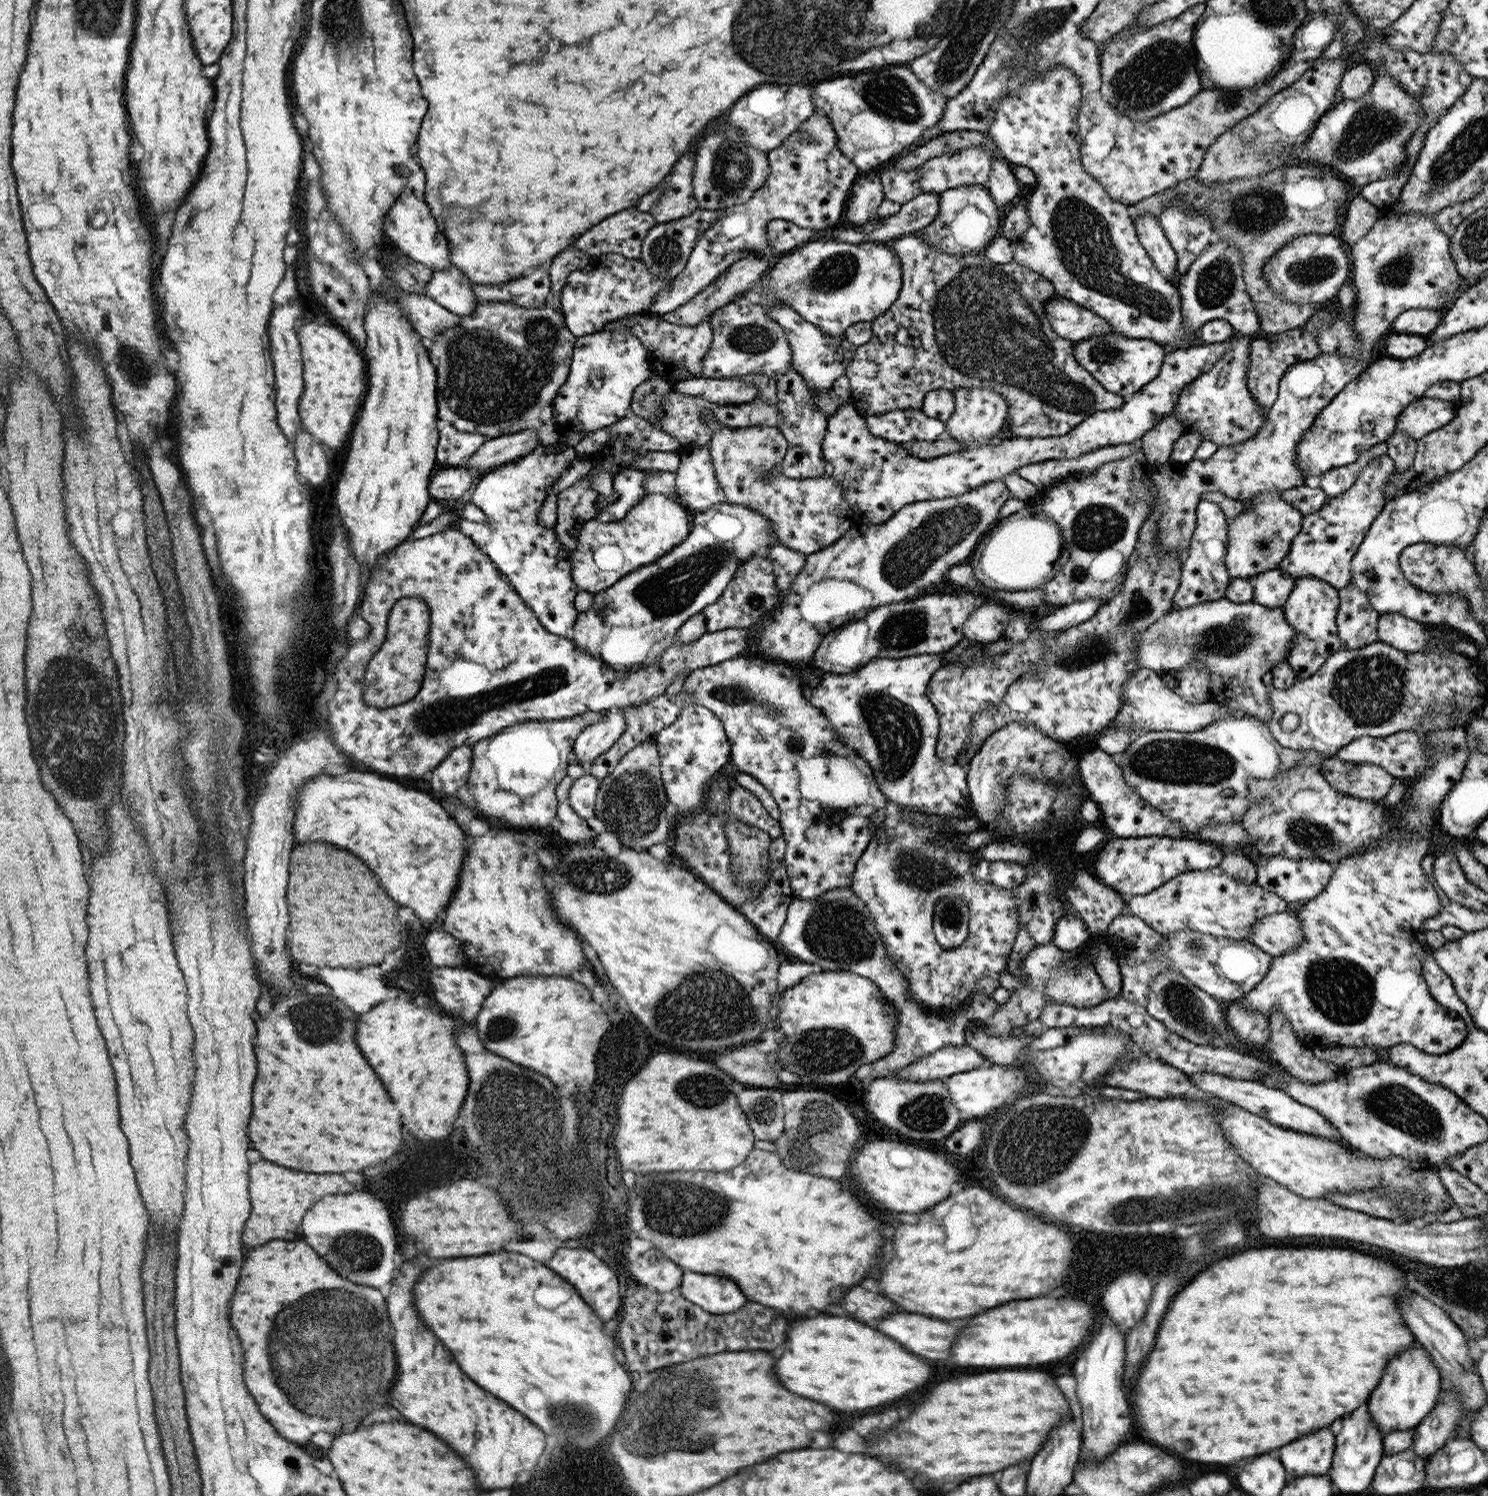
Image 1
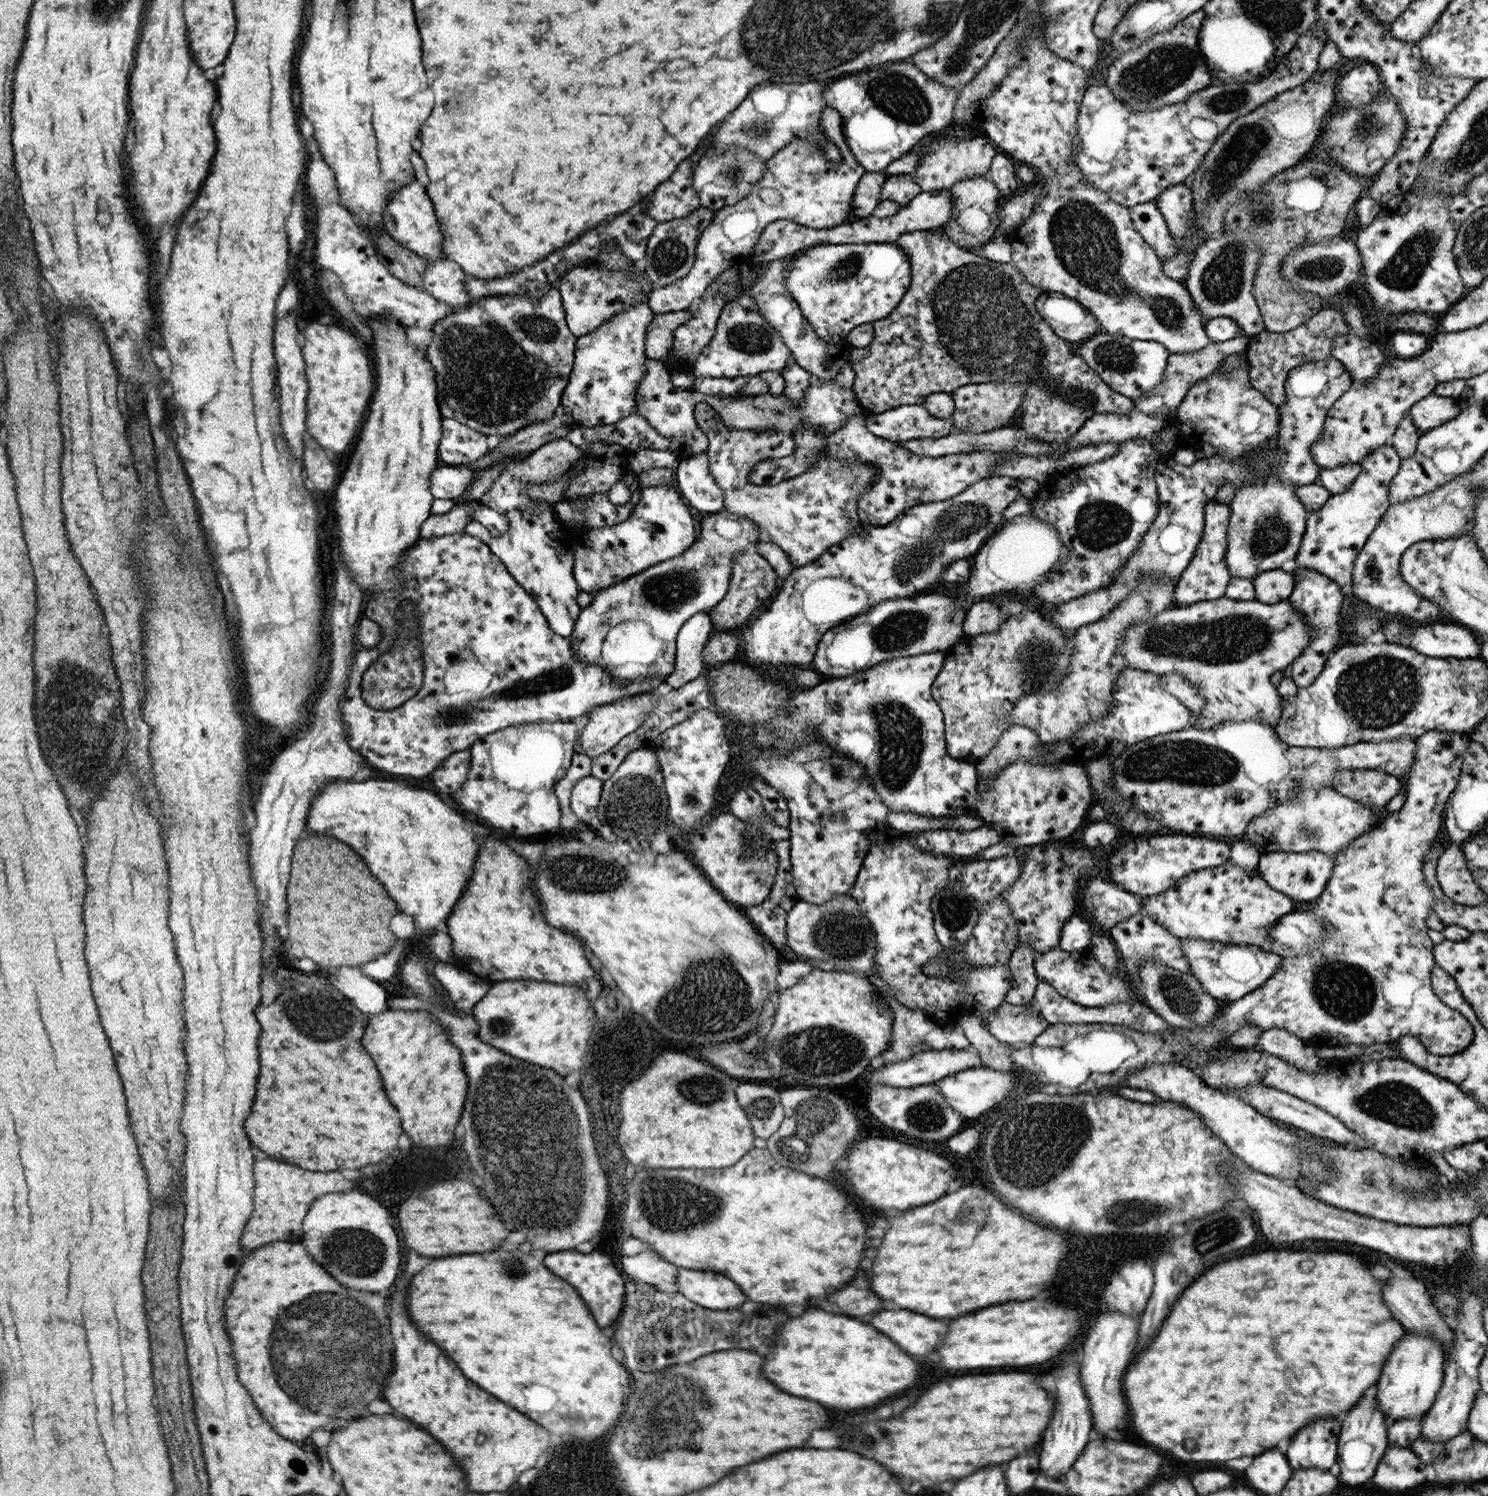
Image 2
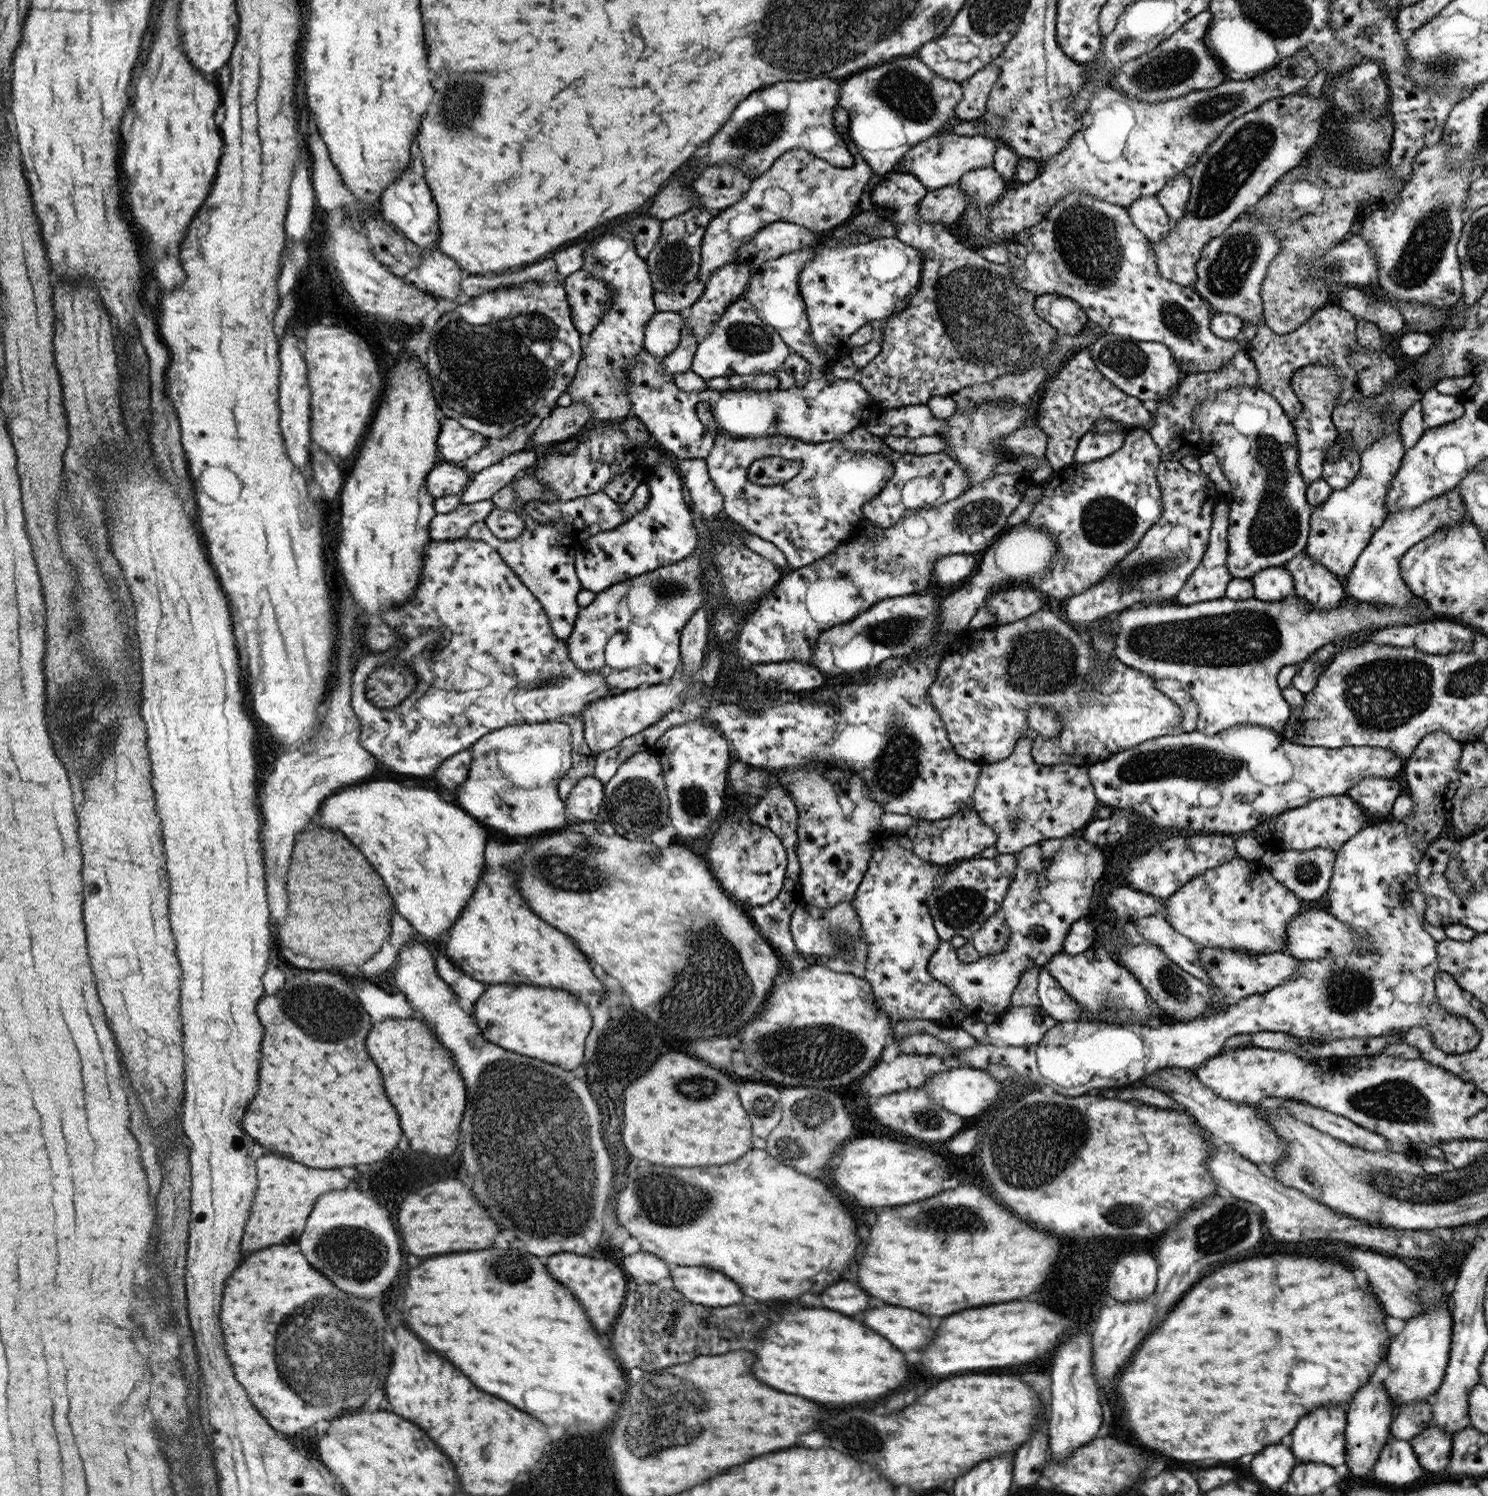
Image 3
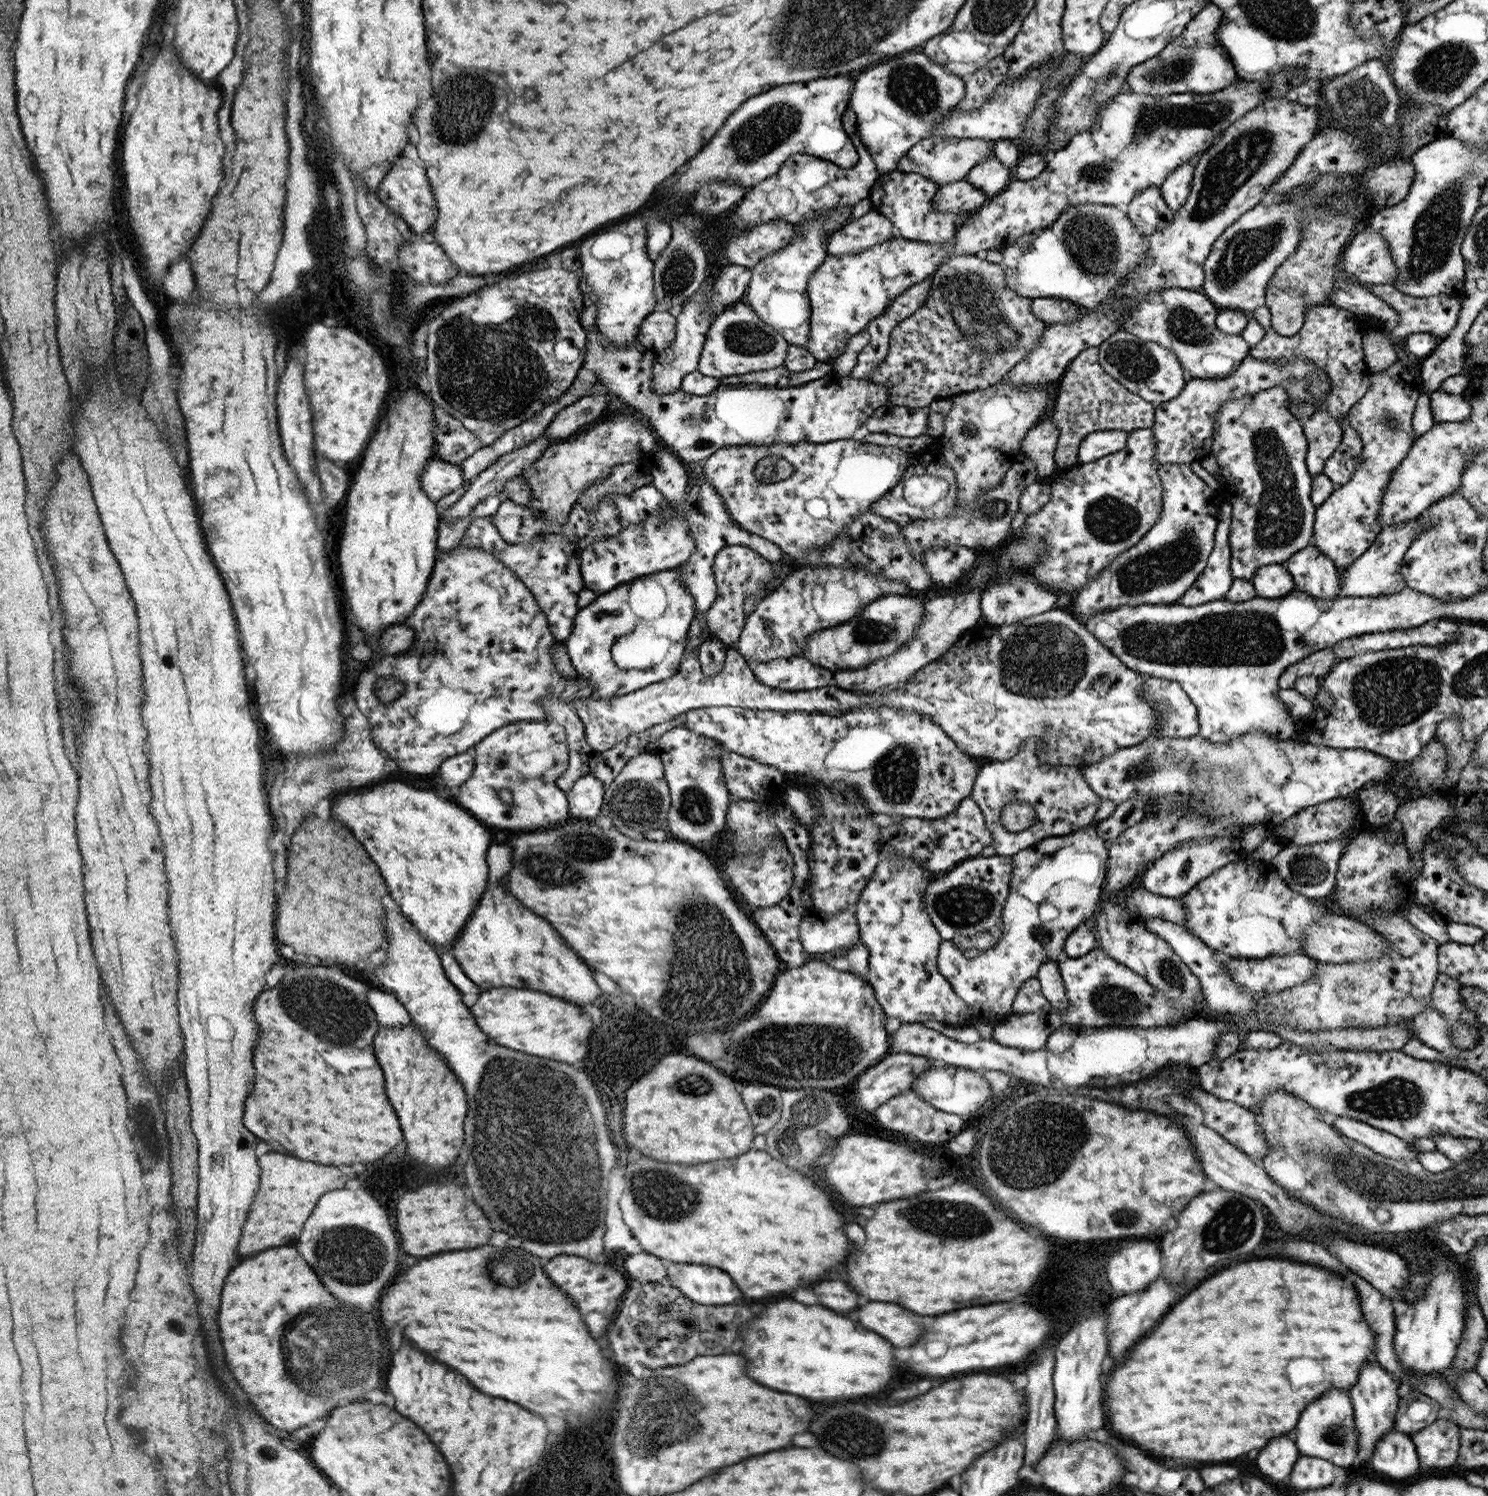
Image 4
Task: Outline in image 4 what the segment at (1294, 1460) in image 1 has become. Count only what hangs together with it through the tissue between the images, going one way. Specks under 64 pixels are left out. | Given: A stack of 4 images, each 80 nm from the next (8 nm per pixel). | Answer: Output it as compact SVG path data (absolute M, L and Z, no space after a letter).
M1330 1390L1316 1402L1312 1402L1300 1416L1296 1434L1296 1447L1300 1456L1314 1456L1332 1462L1337 1468L1350 1468L1358 1461L1360 1445L1358 1445L1358 1427L1354 1407L1350 1403L1348 1392Z

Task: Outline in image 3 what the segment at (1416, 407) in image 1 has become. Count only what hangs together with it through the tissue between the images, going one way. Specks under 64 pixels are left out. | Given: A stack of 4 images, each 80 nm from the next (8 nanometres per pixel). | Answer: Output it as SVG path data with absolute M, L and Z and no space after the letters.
M1434 387L1429 388L1419 398L1422 403L1422 416L1426 429L1458 420L1465 411L1459 396L1440 394Z

